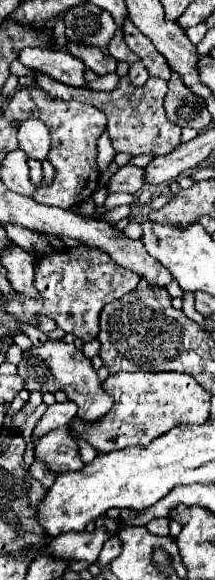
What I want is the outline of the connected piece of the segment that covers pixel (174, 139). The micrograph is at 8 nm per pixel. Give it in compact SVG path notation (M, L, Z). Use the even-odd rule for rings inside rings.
M37 72L37 84L53 98L57 100L77 100L77 102L89 102L97 106L99 110L105 112L107 116L107 132L111 138L111 144L115 152L125 152L131 156L137 154L169 154L181 144L181 128L173 126L169 122L165 108L163 108L163 98L167 92L167 82L159 78L149 78L143 86L133 86L127 82L127 76L119 80L117 88L113 92L93 92L87 88L73 88L65 86L41 72Z

